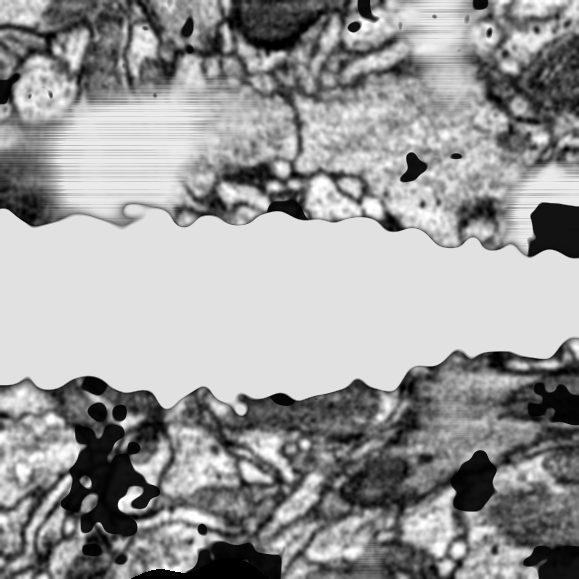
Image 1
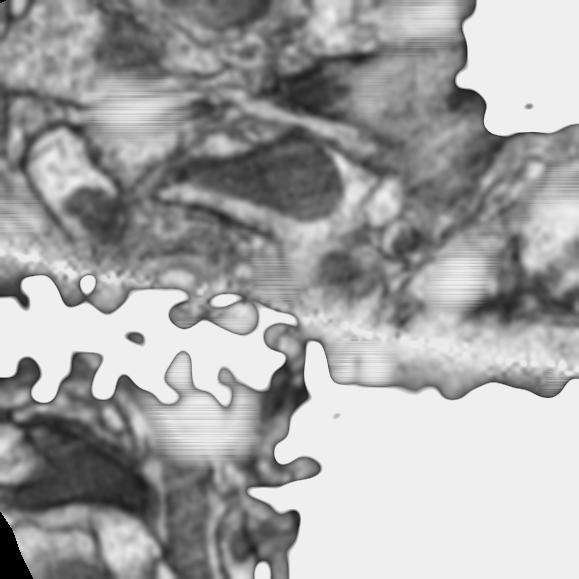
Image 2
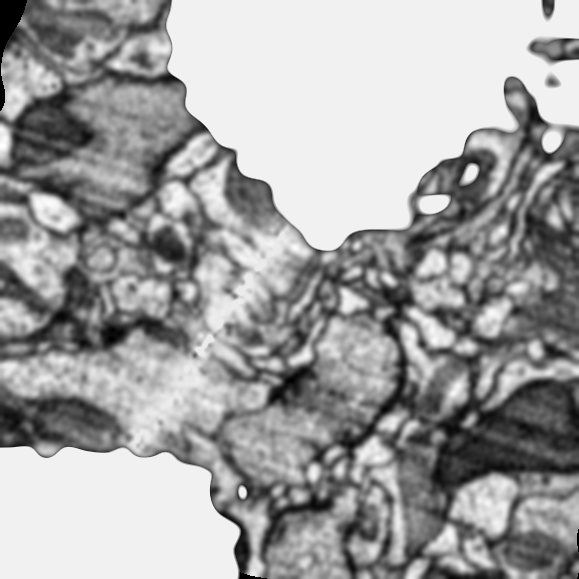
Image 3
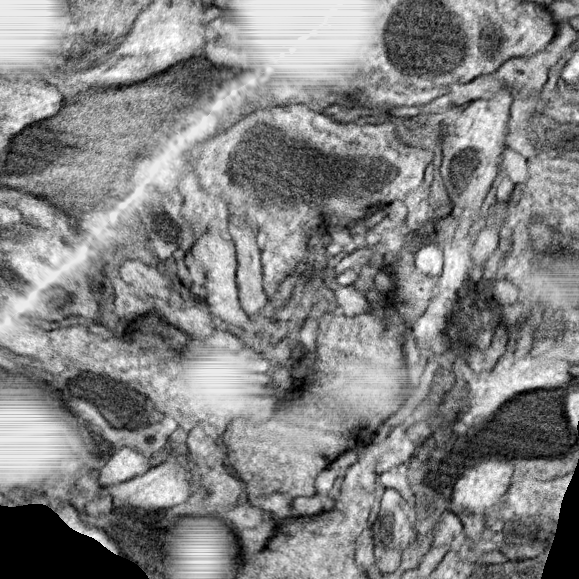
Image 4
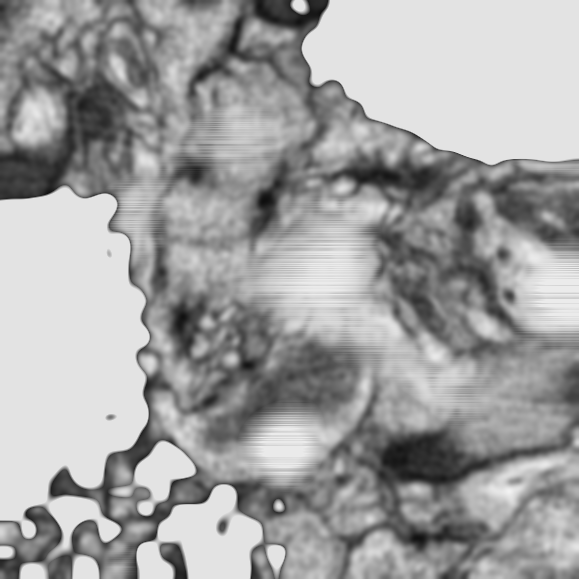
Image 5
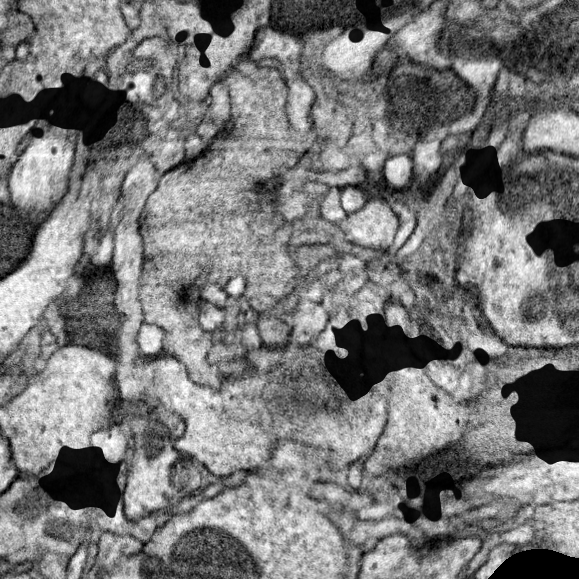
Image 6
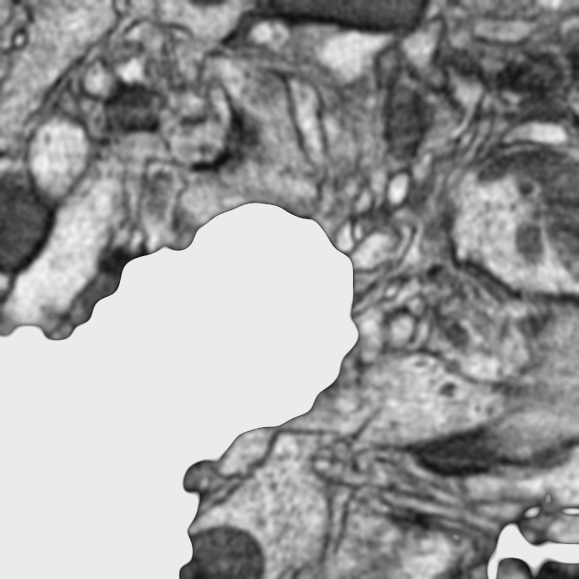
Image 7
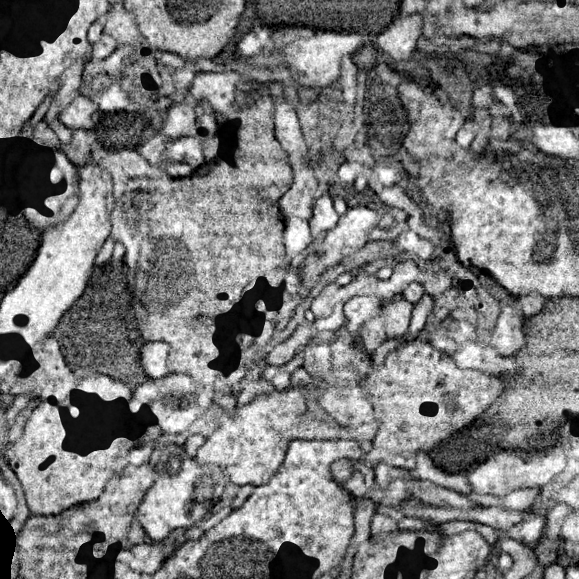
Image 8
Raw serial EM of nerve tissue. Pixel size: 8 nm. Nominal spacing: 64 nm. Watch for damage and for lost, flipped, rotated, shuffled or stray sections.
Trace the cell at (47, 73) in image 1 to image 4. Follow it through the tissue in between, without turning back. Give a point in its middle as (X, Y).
(481, 487)

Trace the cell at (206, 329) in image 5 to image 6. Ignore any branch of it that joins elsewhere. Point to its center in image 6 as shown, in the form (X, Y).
(217, 296)

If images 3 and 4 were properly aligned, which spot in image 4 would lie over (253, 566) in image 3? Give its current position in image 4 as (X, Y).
(252, 570)

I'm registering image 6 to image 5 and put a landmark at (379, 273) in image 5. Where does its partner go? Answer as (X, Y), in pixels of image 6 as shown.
(390, 297)

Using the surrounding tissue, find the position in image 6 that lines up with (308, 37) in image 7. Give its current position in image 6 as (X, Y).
(311, 45)

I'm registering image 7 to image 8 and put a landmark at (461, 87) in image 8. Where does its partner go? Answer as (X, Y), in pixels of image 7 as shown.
(473, 90)

